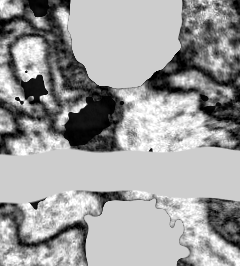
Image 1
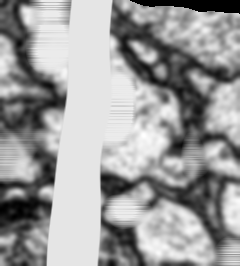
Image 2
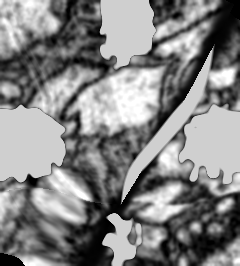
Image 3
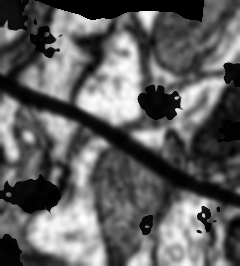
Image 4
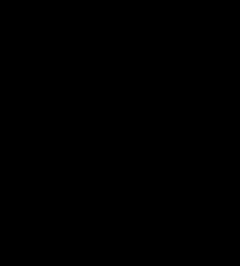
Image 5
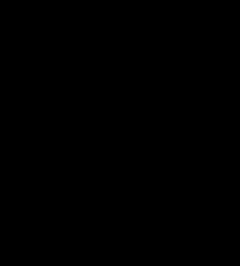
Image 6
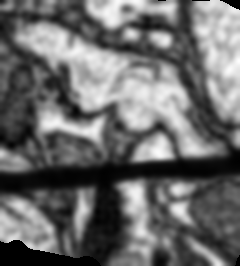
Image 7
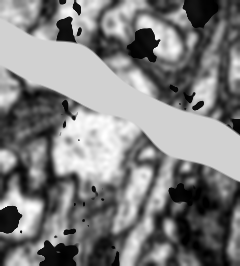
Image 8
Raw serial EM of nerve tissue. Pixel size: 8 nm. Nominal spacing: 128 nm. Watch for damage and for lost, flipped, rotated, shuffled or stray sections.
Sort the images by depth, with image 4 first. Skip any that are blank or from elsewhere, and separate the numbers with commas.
4, 7, 3, 8, 2, 1

